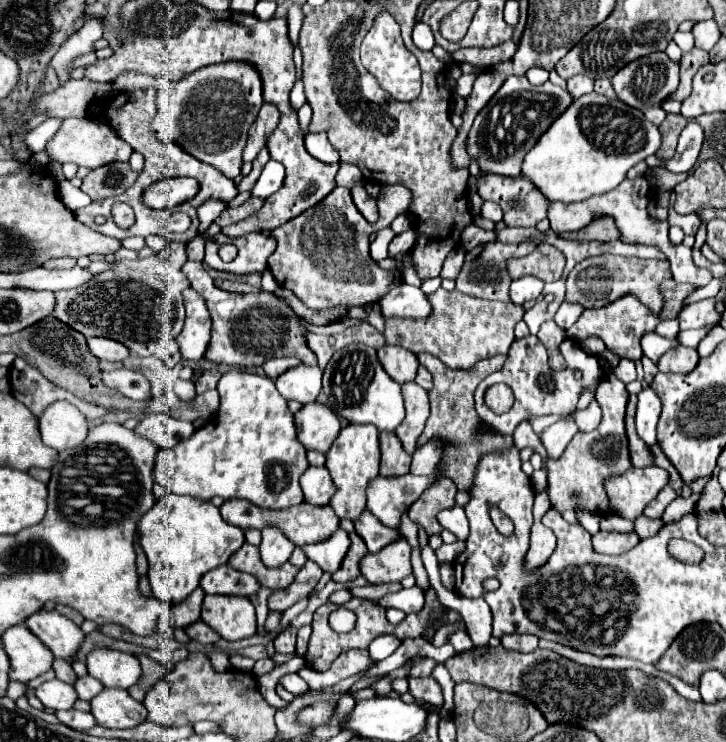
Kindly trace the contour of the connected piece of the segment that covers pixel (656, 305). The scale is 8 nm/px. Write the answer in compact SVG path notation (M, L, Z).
M626 258L622 264L576 264L576 268L568 274L566 280L566 300L578 302L584 308L602 308L612 300L624 296L624 292L632 292L644 302L652 312L660 314L664 300L660 296L660 282L672 276L668 268L668 260L642 260L642 258Z

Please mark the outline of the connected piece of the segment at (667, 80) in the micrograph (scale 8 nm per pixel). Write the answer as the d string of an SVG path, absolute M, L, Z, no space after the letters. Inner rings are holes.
M654 52L652 56L644 56L640 60L634 60L632 64L624 66L616 76L612 78L612 86L618 94L618 98L636 108L636 110L648 110L652 106L660 106L668 96L672 96L678 88L678 64L672 62L664 52Z

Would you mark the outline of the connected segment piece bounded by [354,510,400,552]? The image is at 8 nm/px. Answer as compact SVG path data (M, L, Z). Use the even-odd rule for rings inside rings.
M364 510L358 520L354 520L354 530L366 542L368 552L378 552L384 548L384 544L400 538L400 532L396 528L380 524L380 520L376 520L376 516L372 516L368 510Z

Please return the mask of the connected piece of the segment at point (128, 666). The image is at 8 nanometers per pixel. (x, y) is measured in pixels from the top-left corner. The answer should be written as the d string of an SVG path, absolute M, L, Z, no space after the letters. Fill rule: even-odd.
M100 648L86 656L88 674L108 688L130 688L140 678L140 662L134 654Z

